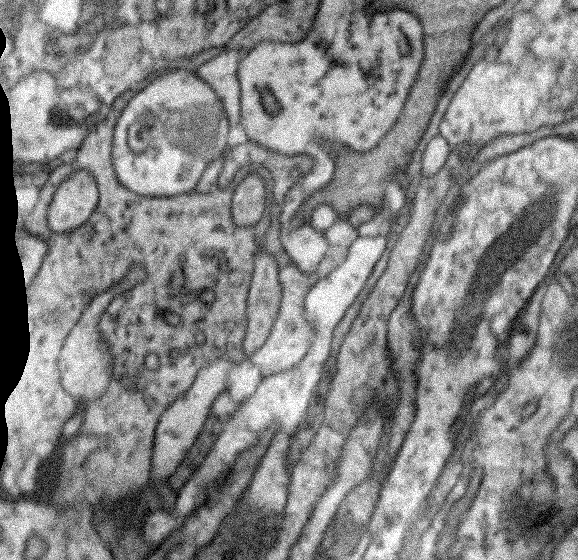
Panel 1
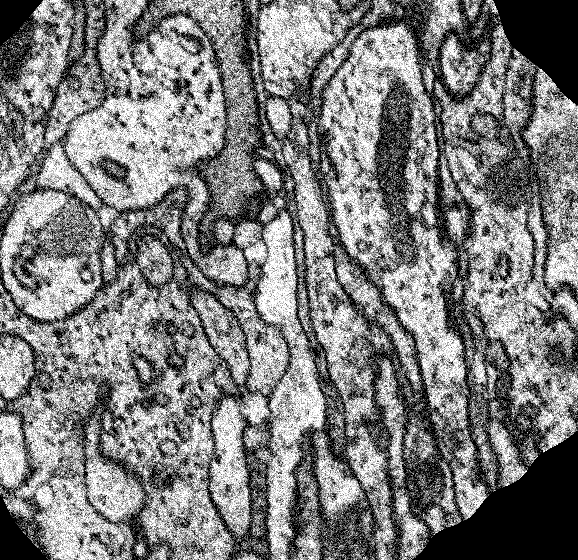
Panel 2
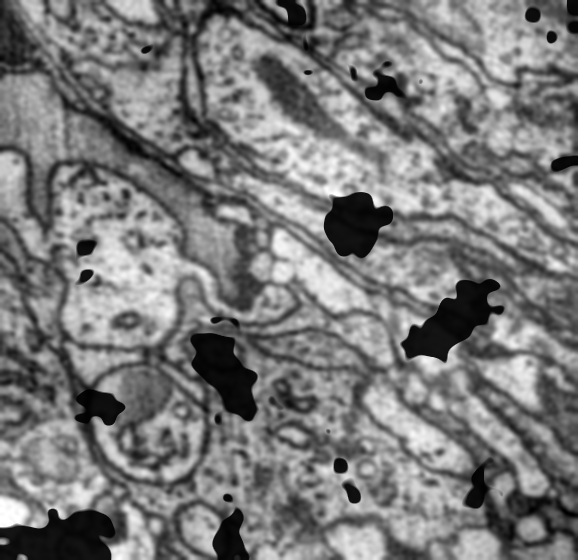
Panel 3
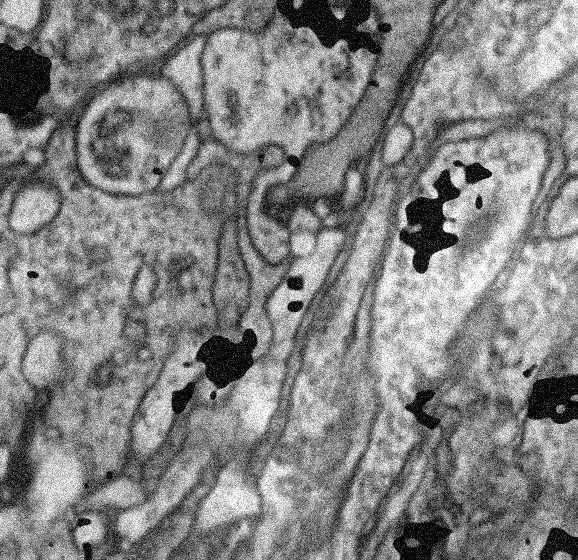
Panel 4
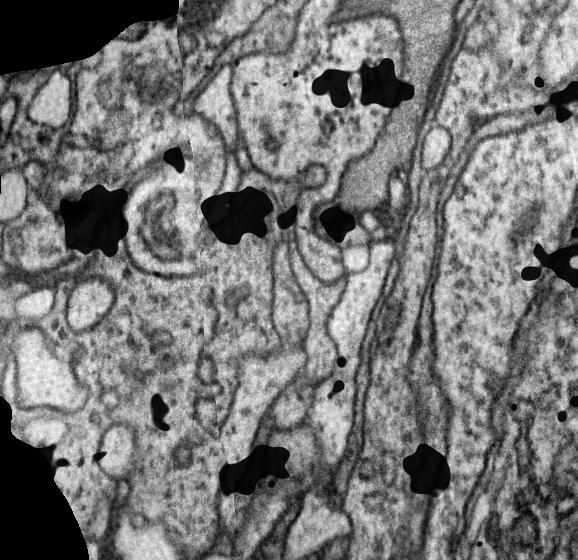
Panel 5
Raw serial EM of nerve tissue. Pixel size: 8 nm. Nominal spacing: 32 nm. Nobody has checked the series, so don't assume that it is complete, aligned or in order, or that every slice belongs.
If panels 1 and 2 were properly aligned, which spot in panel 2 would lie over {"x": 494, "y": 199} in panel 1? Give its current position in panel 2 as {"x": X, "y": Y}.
{"x": 352, "y": 116}

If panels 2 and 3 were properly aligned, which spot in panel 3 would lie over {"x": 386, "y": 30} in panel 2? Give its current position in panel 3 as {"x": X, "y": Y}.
{"x": 206, "y": 25}

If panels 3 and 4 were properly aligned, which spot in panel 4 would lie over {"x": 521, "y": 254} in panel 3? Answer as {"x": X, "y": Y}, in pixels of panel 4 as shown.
{"x": 357, "y": 478}

